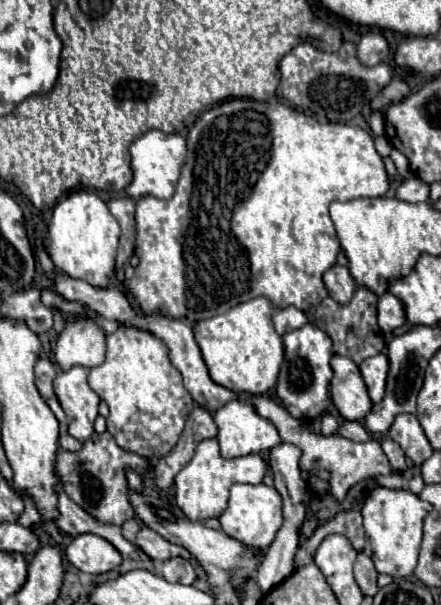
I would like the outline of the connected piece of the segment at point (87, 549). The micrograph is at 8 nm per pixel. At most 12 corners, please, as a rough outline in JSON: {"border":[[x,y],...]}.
{"border":[[76,535],[66,559],[84,573],[106,573],[122,563],[112,543]]}

